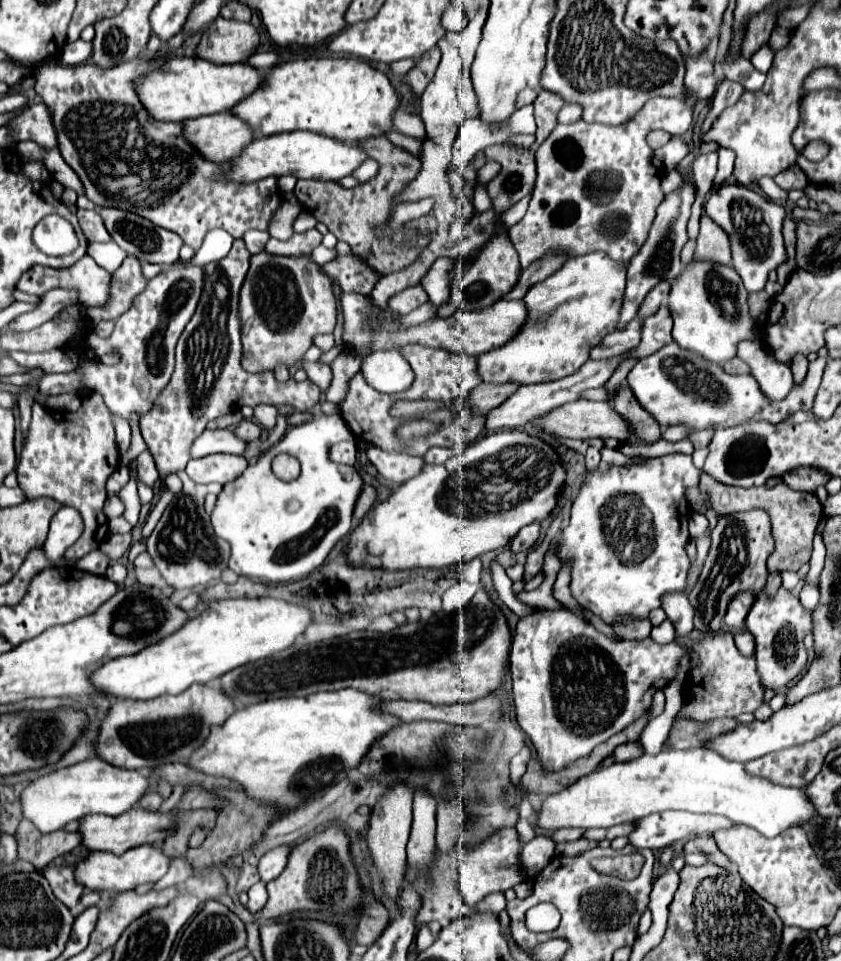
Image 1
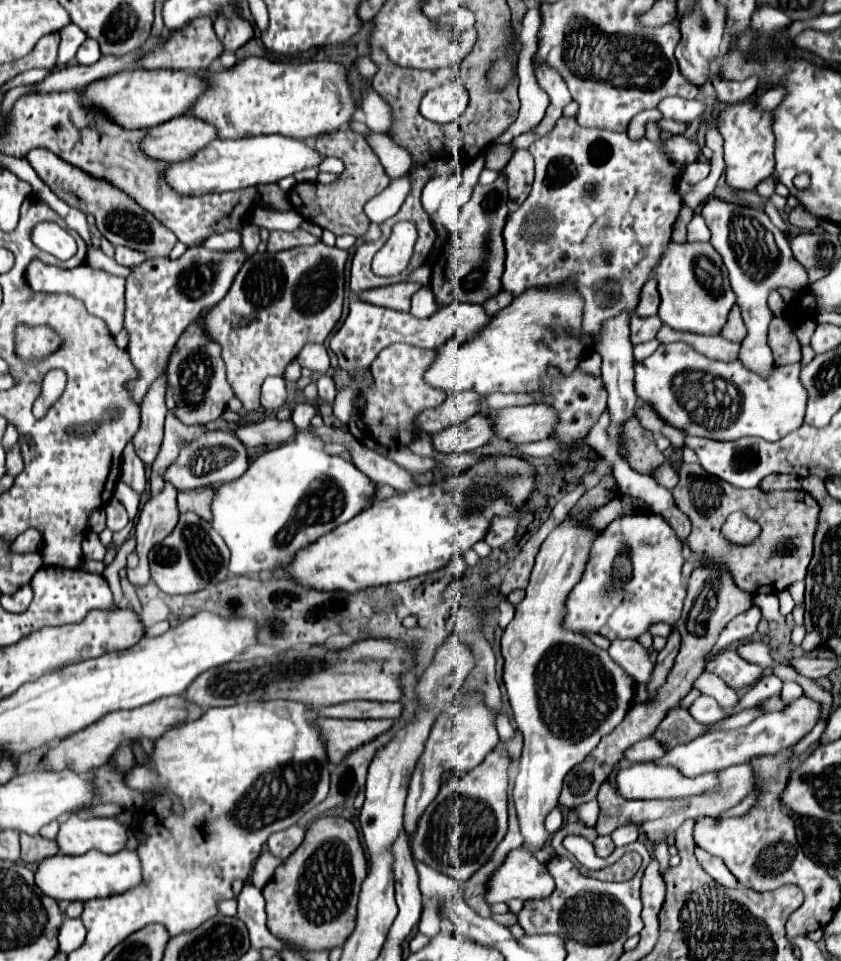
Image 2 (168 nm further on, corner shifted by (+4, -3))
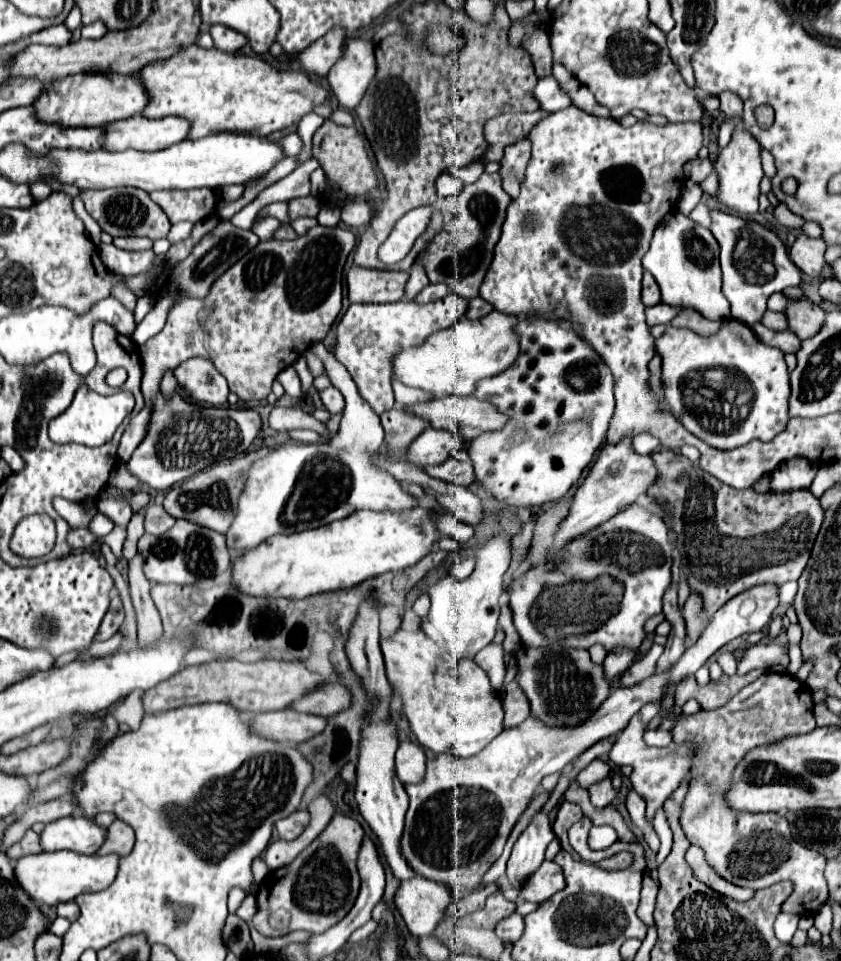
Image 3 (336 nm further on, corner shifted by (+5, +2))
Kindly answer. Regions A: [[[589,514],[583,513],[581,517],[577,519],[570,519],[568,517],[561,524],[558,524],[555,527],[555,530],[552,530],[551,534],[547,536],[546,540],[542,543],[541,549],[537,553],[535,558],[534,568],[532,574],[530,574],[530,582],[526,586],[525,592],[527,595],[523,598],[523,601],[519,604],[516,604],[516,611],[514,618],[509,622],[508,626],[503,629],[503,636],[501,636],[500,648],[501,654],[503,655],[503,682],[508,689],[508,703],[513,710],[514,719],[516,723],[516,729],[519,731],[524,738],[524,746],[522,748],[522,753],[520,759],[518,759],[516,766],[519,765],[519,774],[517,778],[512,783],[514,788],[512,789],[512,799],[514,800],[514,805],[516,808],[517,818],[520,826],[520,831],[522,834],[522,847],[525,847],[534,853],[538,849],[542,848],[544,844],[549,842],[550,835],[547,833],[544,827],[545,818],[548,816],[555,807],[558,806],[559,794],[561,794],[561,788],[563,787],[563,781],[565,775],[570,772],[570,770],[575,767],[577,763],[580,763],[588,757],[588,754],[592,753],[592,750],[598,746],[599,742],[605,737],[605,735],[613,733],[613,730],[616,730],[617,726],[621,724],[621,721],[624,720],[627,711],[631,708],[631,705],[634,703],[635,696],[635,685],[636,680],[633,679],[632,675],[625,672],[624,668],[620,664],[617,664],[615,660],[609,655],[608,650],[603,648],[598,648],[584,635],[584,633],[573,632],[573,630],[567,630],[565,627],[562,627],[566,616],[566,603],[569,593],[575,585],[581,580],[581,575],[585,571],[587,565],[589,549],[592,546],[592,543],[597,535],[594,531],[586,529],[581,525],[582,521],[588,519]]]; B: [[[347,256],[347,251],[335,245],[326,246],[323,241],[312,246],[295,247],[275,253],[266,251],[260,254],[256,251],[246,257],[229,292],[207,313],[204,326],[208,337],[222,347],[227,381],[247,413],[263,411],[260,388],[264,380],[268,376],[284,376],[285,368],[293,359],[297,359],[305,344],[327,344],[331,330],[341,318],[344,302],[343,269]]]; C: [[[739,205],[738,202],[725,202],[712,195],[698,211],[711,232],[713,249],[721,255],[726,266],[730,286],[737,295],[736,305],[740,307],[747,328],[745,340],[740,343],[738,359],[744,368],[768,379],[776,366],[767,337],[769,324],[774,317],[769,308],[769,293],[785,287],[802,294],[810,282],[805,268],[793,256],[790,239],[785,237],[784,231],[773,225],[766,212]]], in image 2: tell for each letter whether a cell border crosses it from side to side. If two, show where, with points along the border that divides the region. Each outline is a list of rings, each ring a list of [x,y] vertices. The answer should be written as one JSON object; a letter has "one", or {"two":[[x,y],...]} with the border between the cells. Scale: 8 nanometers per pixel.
{"A":"one","B":"one","C":"one"}

